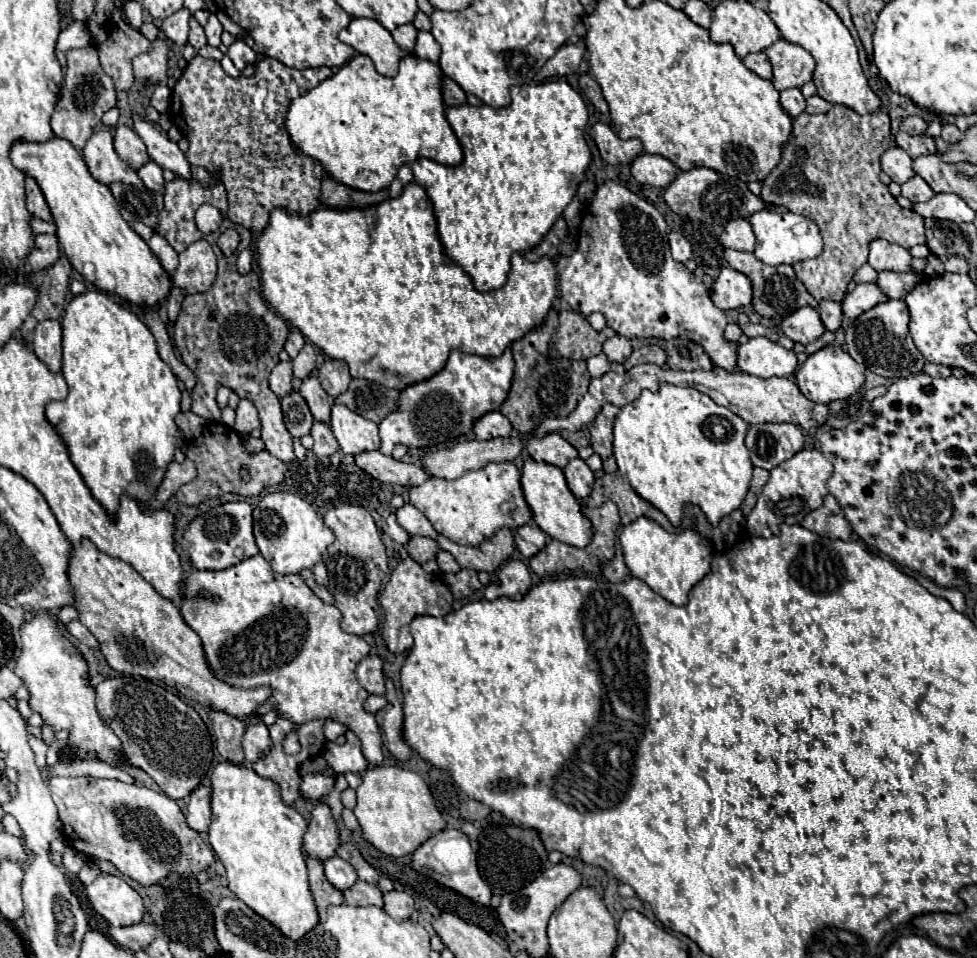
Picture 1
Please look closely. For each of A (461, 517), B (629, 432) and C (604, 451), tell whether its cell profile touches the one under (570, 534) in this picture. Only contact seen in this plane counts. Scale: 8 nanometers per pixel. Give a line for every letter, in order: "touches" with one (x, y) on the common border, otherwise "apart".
A: touches (523, 495)
B: apart
C: apart

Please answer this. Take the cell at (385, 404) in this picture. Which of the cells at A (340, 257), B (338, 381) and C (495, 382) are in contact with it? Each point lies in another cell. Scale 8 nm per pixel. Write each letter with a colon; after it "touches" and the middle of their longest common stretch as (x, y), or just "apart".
A: touches (376, 383)
B: touches (345, 390)
C: touches (394, 411)

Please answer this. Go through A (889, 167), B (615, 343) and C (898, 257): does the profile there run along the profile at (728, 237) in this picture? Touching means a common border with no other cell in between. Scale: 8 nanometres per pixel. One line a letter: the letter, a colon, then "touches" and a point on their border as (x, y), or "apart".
A: apart
B: apart
C: apart

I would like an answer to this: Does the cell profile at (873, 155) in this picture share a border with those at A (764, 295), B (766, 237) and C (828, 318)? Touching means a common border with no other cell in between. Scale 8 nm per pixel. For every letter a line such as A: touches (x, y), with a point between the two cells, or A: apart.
A: touches (803, 285)
B: touches (818, 230)
C: touches (829, 299)

